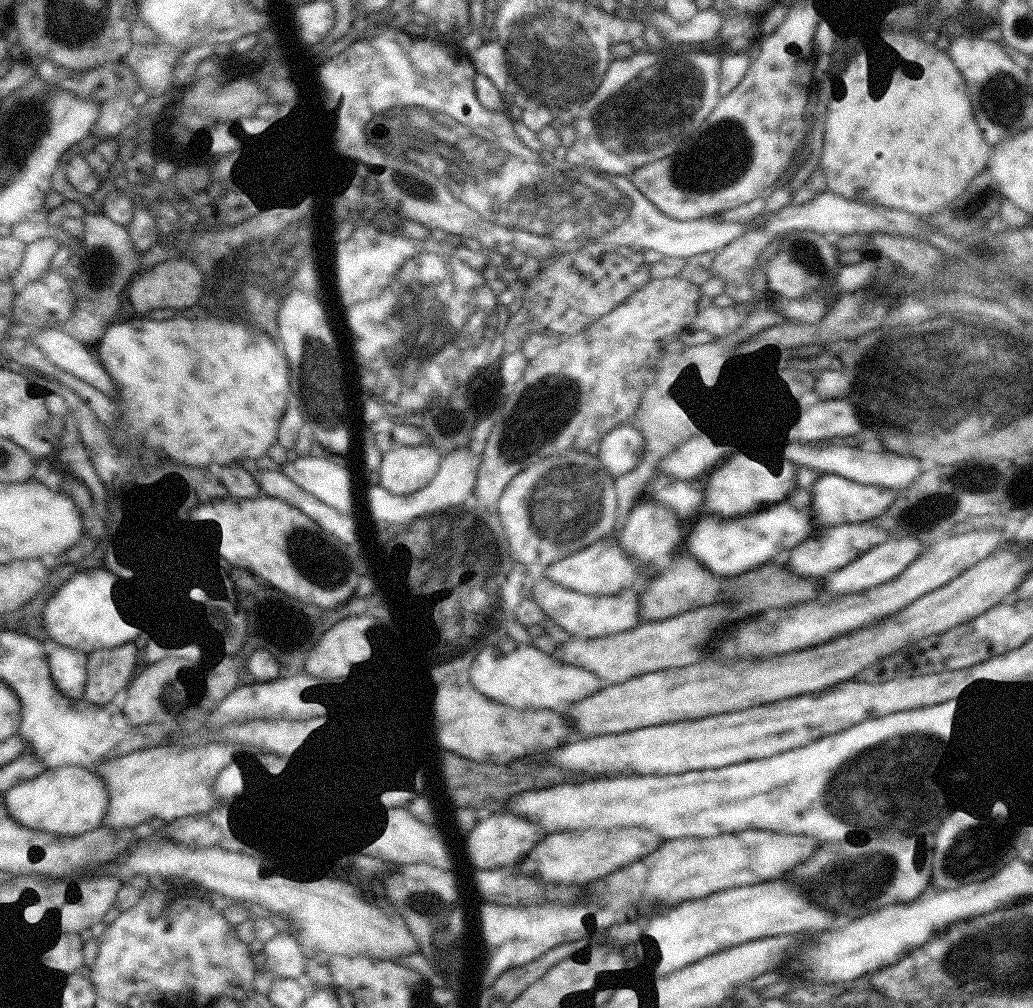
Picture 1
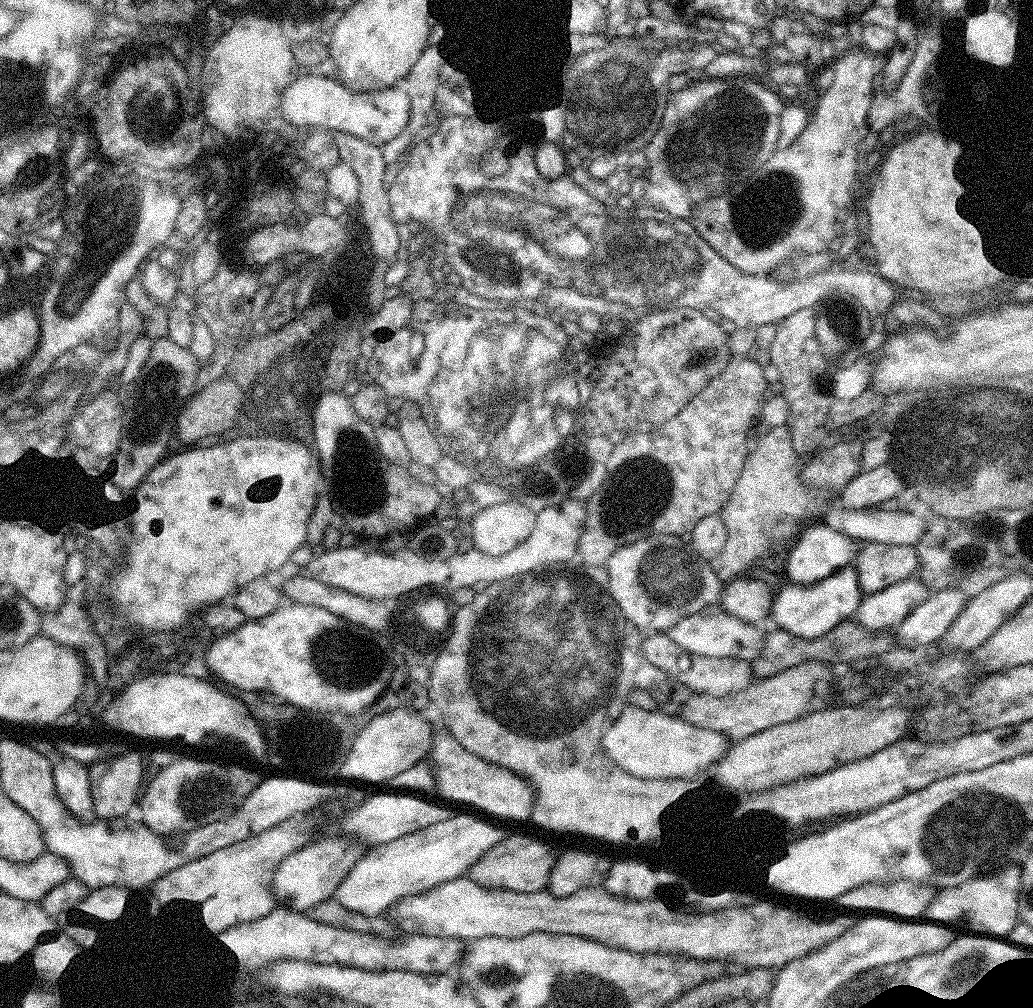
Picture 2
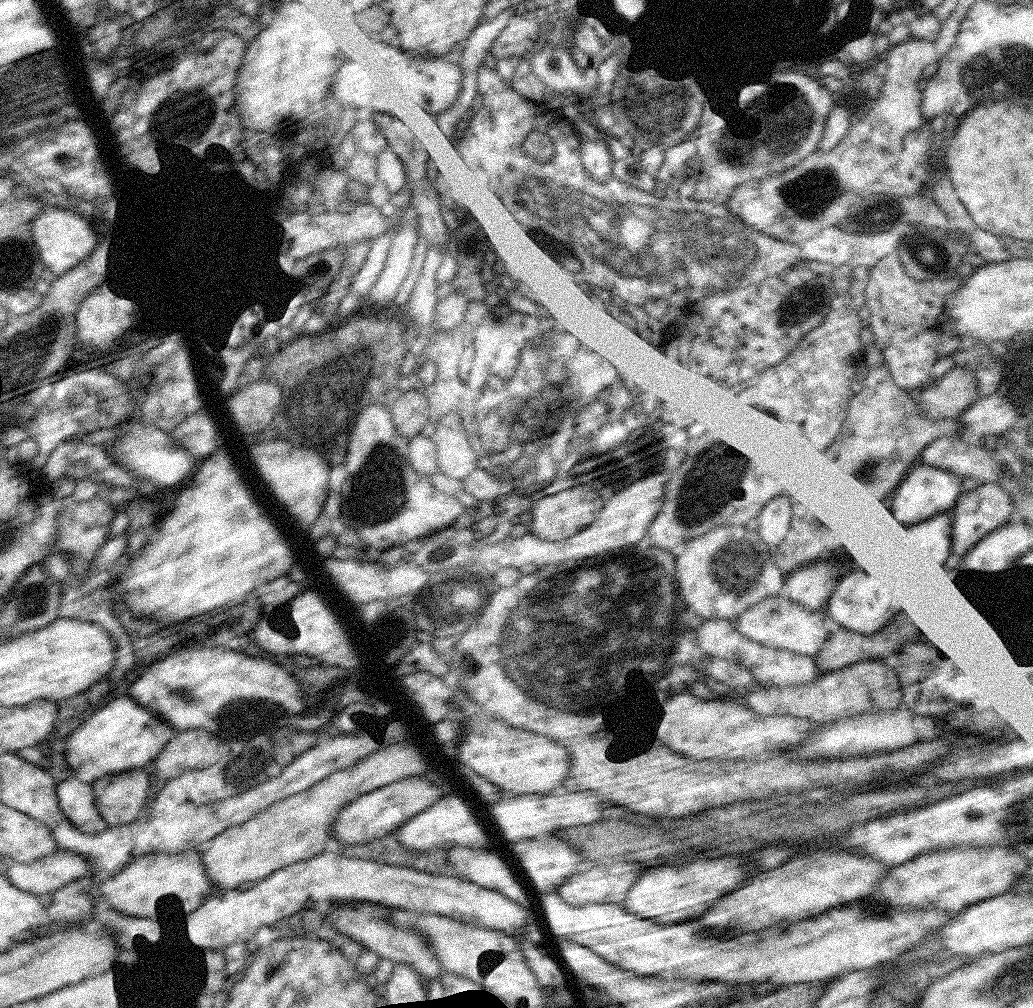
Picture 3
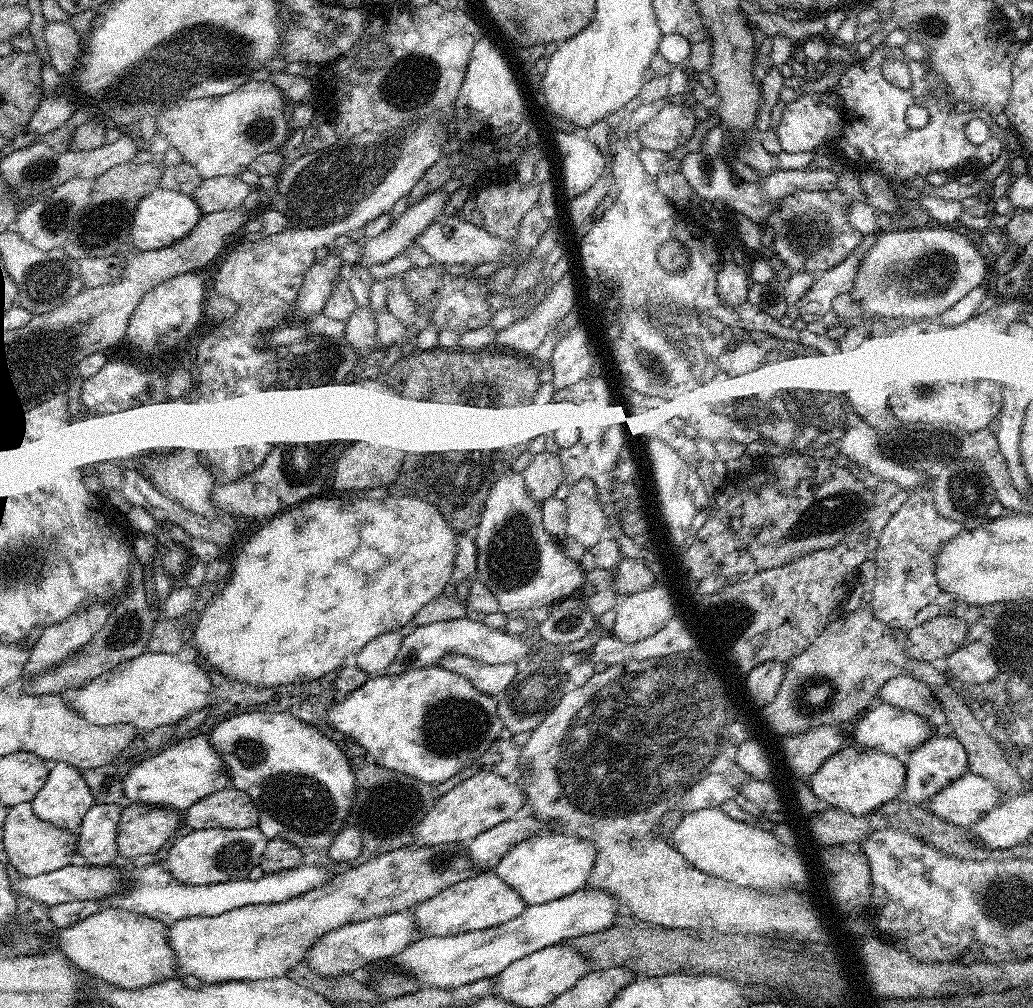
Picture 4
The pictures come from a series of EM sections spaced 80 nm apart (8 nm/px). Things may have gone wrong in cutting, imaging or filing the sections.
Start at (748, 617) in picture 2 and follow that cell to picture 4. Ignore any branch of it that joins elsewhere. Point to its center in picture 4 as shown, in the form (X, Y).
(803, 755)

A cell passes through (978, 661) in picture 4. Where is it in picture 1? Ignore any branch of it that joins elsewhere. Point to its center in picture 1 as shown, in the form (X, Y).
(837, 418)

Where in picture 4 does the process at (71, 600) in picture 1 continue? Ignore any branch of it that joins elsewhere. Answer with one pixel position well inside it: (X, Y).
(182, 777)

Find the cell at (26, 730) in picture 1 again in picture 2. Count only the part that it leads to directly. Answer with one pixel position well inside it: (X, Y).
(120, 853)

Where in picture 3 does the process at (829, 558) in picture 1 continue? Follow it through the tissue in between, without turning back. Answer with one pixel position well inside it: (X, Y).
(1001, 550)

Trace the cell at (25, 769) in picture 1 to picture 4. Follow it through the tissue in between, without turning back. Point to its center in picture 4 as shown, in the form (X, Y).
(65, 915)

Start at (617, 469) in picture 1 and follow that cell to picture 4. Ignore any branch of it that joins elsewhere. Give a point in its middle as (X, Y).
(764, 683)

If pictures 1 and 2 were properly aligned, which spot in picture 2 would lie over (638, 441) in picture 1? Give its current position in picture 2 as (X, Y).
(727, 534)

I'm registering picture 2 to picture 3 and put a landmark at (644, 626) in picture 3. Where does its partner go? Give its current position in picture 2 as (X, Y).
(592, 638)

